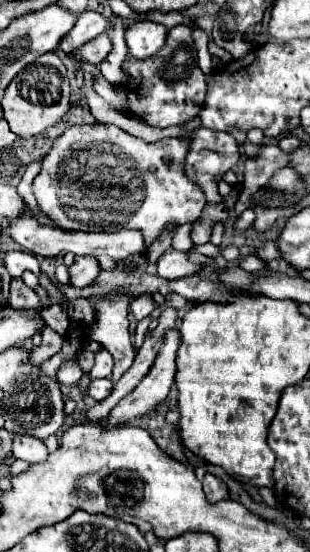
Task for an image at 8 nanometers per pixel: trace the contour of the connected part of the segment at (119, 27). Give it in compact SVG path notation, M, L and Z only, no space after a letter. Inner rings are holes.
M120 21L112 23L112 27L108 29L108 35L112 37L112 53L108 53L108 57L100 63L100 73L112 85L124 85L126 77L122 71L122 63L124 63L126 53L128 53L128 47L124 43L124 25Z

